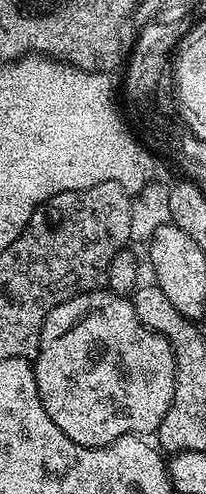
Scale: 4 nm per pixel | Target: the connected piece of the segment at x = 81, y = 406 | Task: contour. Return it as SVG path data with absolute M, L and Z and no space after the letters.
M100 289L91 291L91 301L93 301L93 307L85 309L85 315L81 315L83 321L73 323L67 331L63 329L65 315L61 315L61 329L59 329L59 317L55 317L55 319L49 316L45 317L45 325L41 329L41 337L39 338L39 353L33 360L37 389L39 390L41 401L45 405L45 413L49 413L49 417L55 422L57 429L61 429L61 433L65 433L65 437L69 437L82 447L106 447L107 444L115 443L126 435L150 436L150 431L151 434L158 432L161 421L173 401L173 393L175 392L175 358L173 357L173 349L164 335L159 335L156 331L151 331L145 325L141 325L141 321L135 316L135 310L130 298L115 295L114 292L108 289Z

